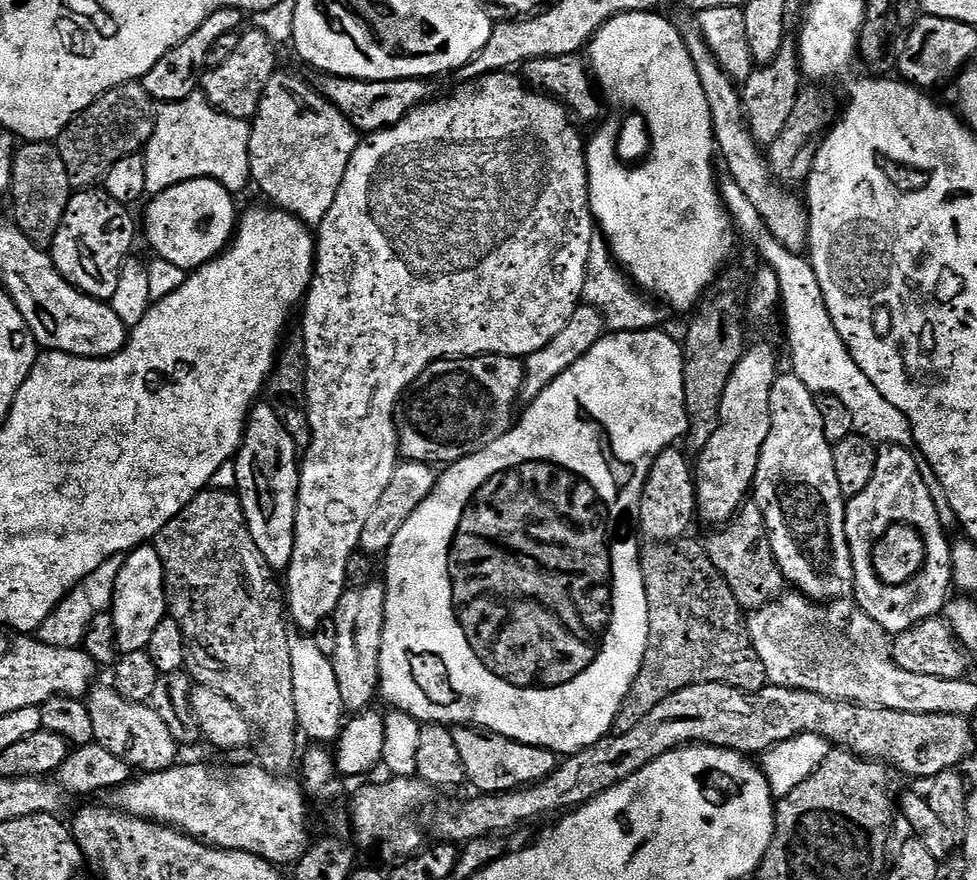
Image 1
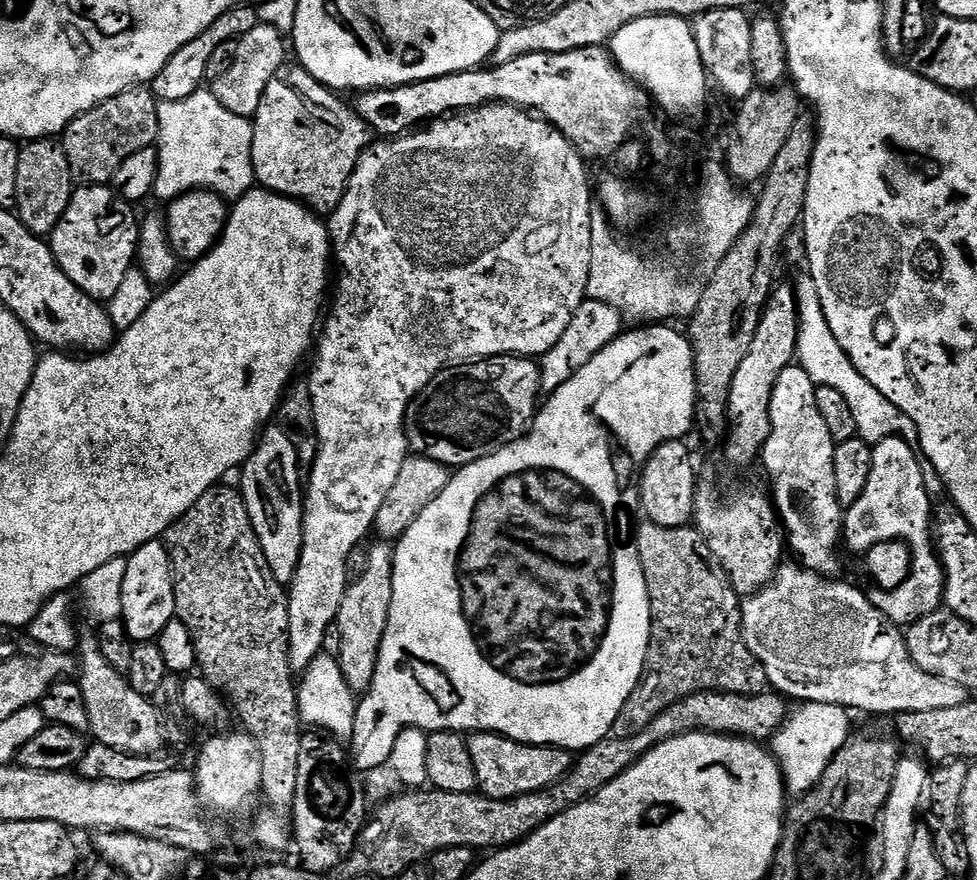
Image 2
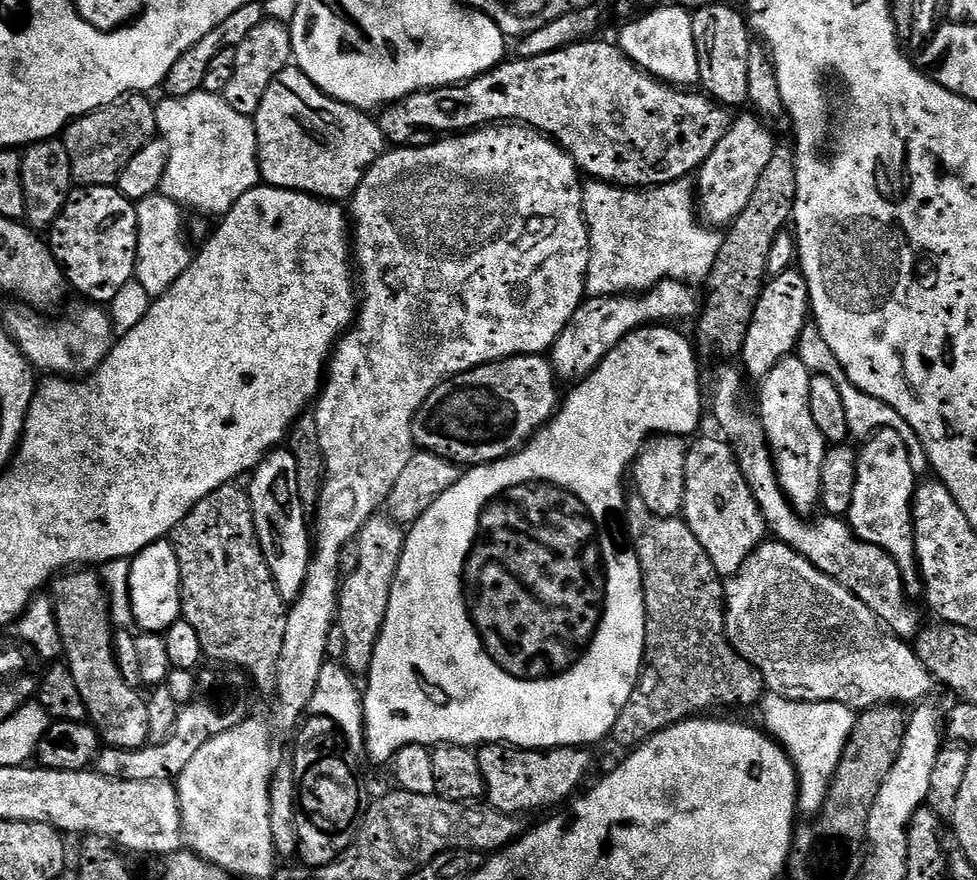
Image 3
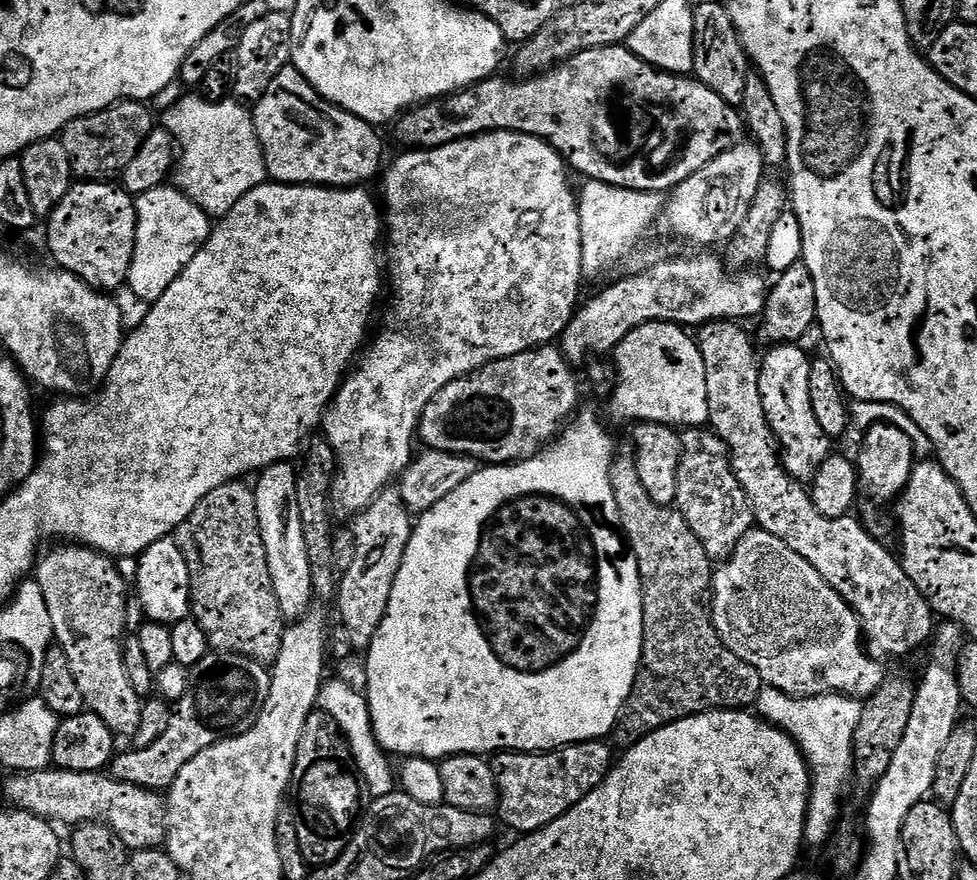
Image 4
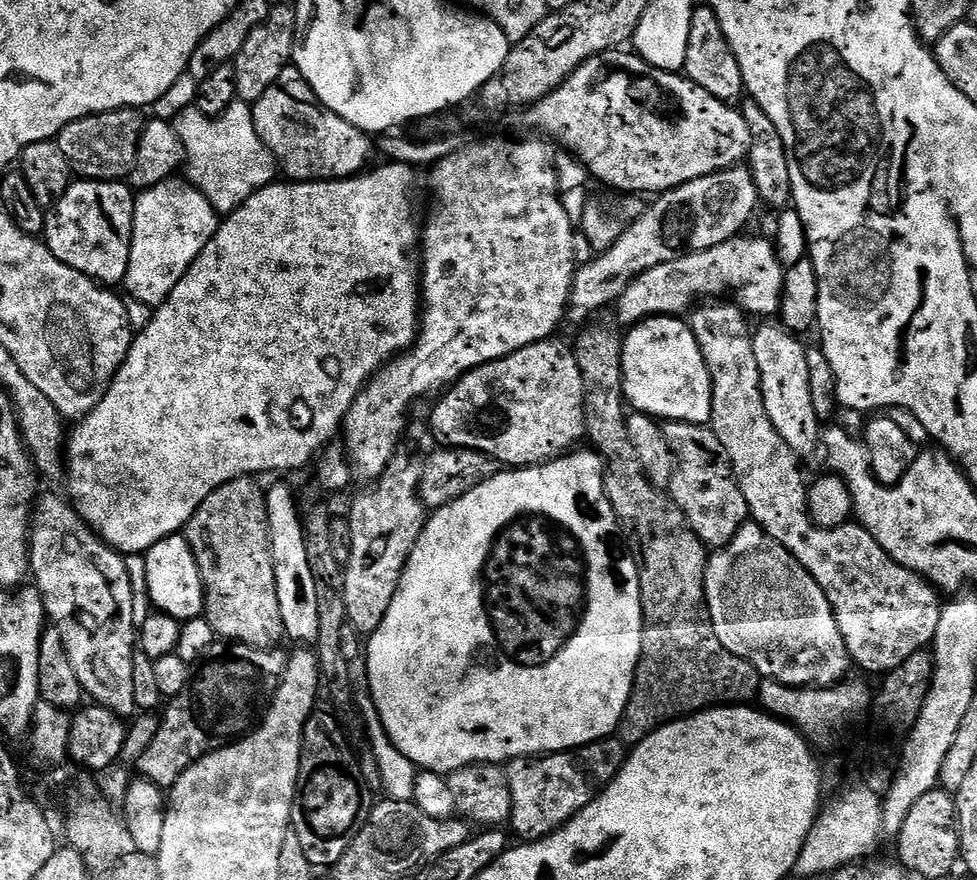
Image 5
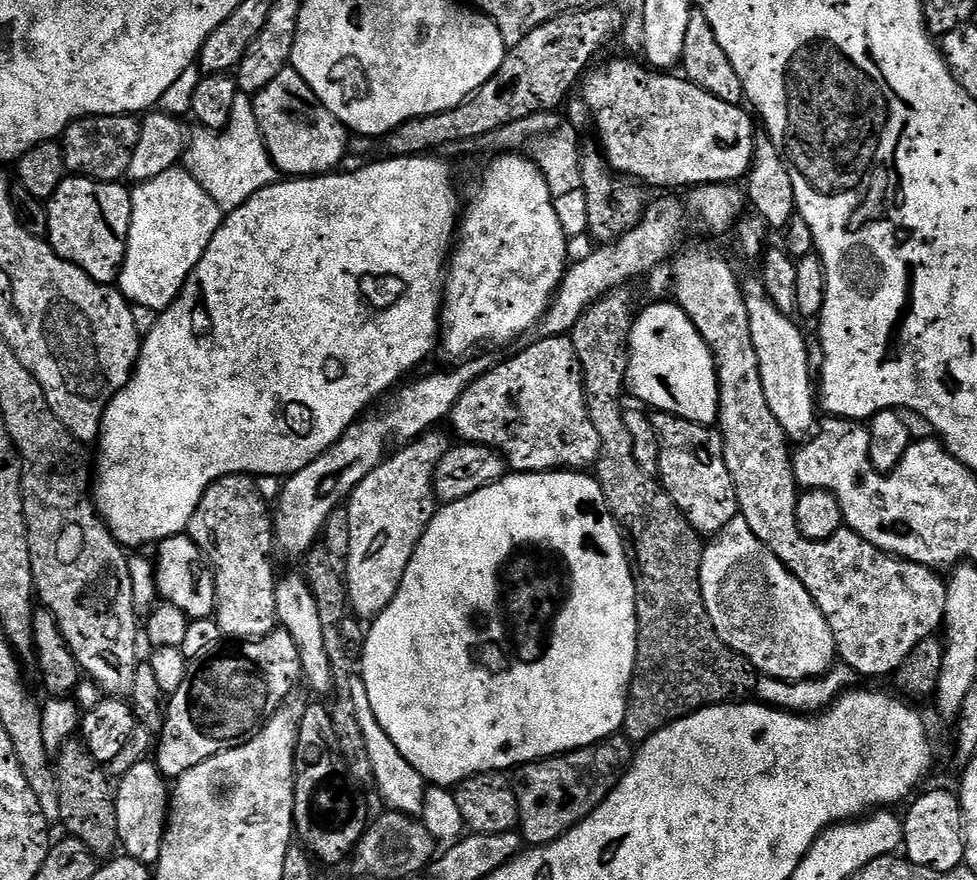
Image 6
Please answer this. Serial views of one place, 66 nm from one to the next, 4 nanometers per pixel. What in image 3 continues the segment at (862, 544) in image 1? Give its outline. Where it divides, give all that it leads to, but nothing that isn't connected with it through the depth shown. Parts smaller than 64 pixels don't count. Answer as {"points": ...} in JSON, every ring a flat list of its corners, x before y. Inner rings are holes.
{"points":[[881,428,867,437,868,444,858,452,858,474,854,498,846,517,851,535,865,540,888,552,896,559,904,579,904,590,909,597,920,596,922,579,920,566,916,558,916,533,914,531,914,501,918,479,916,468,912,465,912,452,908,449,909,441,898,430]]}

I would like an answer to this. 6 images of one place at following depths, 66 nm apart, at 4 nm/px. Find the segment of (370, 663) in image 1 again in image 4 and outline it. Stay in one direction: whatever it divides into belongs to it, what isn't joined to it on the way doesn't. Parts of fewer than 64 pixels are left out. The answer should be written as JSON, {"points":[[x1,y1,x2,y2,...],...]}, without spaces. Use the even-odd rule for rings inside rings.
{"points":[[392,486,379,492,370,502,370,506,359,513,355,520,358,550,354,554,354,563,350,570,346,570,338,580,339,619,344,627,350,630,354,648,367,650,384,621,392,587,402,566,406,546,412,537,414,520,404,505,402,494]]}

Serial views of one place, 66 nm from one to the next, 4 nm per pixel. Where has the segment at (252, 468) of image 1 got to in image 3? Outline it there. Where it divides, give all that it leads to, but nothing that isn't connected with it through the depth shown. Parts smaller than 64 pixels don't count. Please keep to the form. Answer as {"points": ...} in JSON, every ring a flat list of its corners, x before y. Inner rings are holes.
{"points":[[287,450,267,453,256,465,253,481,246,491,252,503,260,548,278,586,278,594,286,602,296,600,306,582,313,545,310,543,309,521,308,524,304,521,306,509,298,494,298,462,294,462,292,453]]}

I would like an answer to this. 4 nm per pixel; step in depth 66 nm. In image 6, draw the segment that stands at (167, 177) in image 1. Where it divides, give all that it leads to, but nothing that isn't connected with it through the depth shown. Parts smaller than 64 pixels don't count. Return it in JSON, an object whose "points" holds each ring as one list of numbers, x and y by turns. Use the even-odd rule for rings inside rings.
{"points":[[238,94,234,98,234,114,221,132,211,132,208,128,197,127,196,133,186,140,186,151,182,161,188,173,218,202,221,213,233,212,242,202,254,198,258,190,277,183,278,171,272,164,264,138,259,132,258,121,253,108,253,97]]}

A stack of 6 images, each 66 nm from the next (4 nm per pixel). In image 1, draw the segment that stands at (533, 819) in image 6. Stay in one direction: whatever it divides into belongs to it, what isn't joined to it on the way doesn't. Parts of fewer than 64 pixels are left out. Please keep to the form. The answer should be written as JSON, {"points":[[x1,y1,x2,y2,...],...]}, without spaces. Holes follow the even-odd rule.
{"points":[[456,726,452,728,452,733,458,745,458,755,462,757,462,766,466,766,466,781,469,785,473,784,480,794,515,792,517,788,527,788,529,784,545,780,558,763,557,753,549,748,523,744,486,728]]}

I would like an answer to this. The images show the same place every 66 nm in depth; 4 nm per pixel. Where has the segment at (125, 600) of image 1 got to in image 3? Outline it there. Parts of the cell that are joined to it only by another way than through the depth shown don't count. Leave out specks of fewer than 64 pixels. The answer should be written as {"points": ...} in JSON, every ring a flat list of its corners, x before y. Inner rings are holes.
{"points":[[171,539,156,540,146,546,138,555,131,557,128,566,128,600,132,603,132,616,137,624,135,627,140,632,167,632,169,626,182,616,180,567]]}

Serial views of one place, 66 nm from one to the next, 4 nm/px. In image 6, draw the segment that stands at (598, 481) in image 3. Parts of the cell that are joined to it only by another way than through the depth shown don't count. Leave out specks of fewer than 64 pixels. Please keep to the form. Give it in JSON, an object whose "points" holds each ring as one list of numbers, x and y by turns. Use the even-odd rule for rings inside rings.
{"points":[[652,304,645,312,641,311,637,315,628,343,627,387,641,400,641,405,652,400,651,407,655,411,669,412,671,416,695,424,712,426,717,423,720,414,720,387,716,377,716,363,712,351,708,349,706,342,702,342,702,334,694,330,694,322,690,322,679,304],[584,470,505,474,496,484,487,484,466,498,444,504,418,542,398,594,390,606,371,621,366,633,358,672,366,682,374,718,382,722,382,730,390,734,390,742,398,746,402,758,406,758,429,785,452,790,471,776,504,774,509,771,507,768,516,770,521,764,547,760,575,748,589,748,607,736,617,735,624,727,628,687,636,665,636,580,632,577,623,531,616,525,595,475]]}

